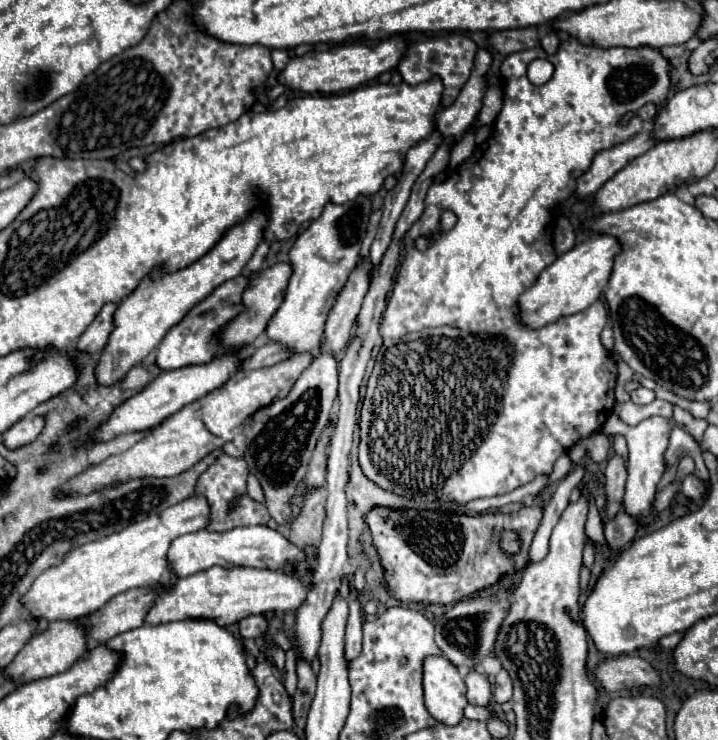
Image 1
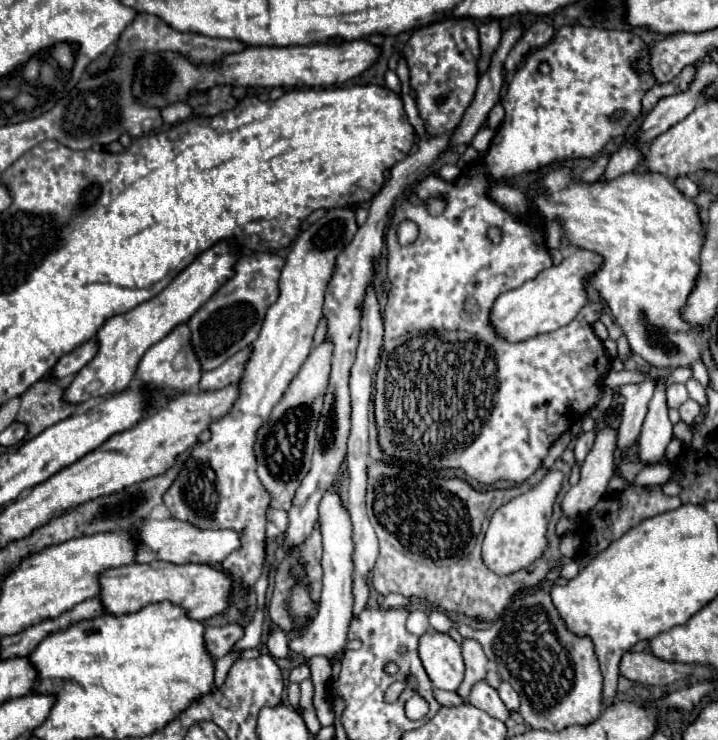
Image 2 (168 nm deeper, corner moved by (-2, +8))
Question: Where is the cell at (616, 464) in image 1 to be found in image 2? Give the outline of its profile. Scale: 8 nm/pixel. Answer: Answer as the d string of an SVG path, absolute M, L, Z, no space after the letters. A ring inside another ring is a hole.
M655 382L627 384L627 386L613 388L613 392L617 396L621 396L621 400L623 400L621 424L619 424L619 430L617 430L617 450L623 456L635 444L635 440L641 432L653 390L655 390Z

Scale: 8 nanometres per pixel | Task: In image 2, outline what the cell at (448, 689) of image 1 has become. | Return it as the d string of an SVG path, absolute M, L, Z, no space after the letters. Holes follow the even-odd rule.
M441 632L423 634L419 638L419 656L433 682L433 688L449 692L459 690L465 674L465 664L461 648L449 634Z

